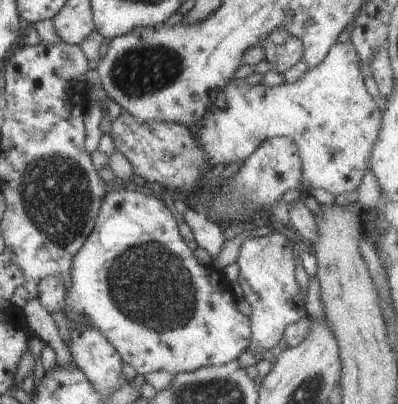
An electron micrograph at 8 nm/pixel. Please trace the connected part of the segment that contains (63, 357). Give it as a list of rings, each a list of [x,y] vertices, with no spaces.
[[[31,298],[22,312],[31,332],[54,349],[57,365],[61,367],[71,366],[70,353],[59,334],[59,328],[55,325],[48,311],[38,302],[38,299]]]

